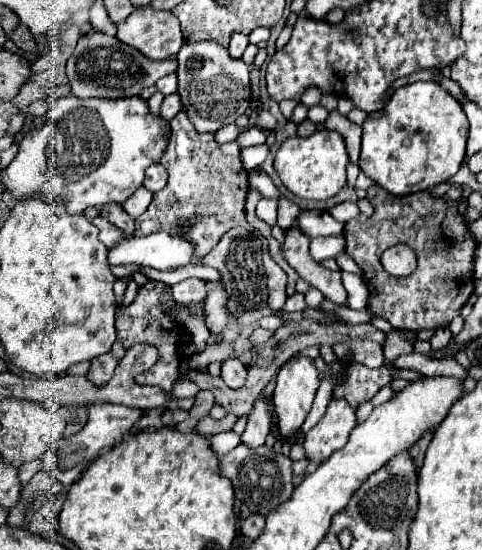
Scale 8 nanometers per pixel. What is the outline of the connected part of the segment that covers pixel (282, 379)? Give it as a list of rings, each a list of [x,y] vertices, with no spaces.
[[[293,356],[289,362],[285,362],[285,366],[281,366],[281,370],[277,374],[277,386],[273,392],[273,408],[275,408],[277,428],[279,428],[281,436],[293,436],[301,428],[307,412],[311,410],[319,384],[321,384],[319,370],[317,370],[313,358]]]

